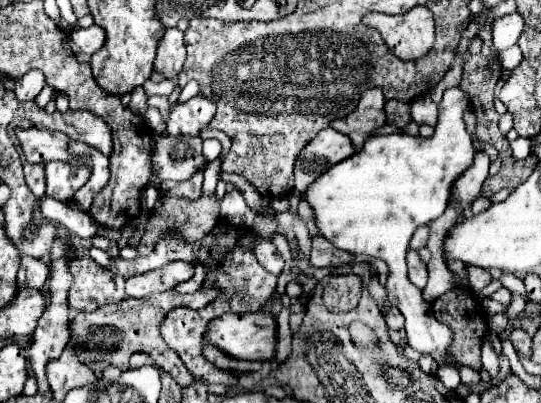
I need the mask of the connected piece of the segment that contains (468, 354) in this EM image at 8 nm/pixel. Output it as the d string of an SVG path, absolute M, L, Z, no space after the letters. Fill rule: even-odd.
M453 287L451 291L447 291L435 299L431 303L431 309L441 323L449 325L455 331L455 339L451 345L451 353L453 353L455 361L459 365L481 371L481 341L489 333L489 325L487 325L487 311L481 305L481 299L475 297L475 291L469 287Z

